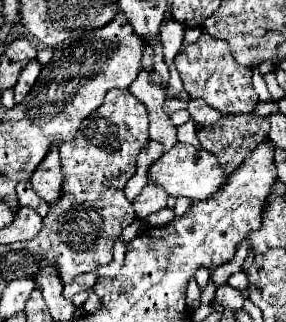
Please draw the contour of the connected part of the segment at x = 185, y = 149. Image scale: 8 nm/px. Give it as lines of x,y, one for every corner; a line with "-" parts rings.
178,143
148,169
148,181
154,181
156,185
164,187
168,195
174,195
174,197
210,199
222,185
226,185
228,173
218,163
216,155
212,155
210,151
188,143

